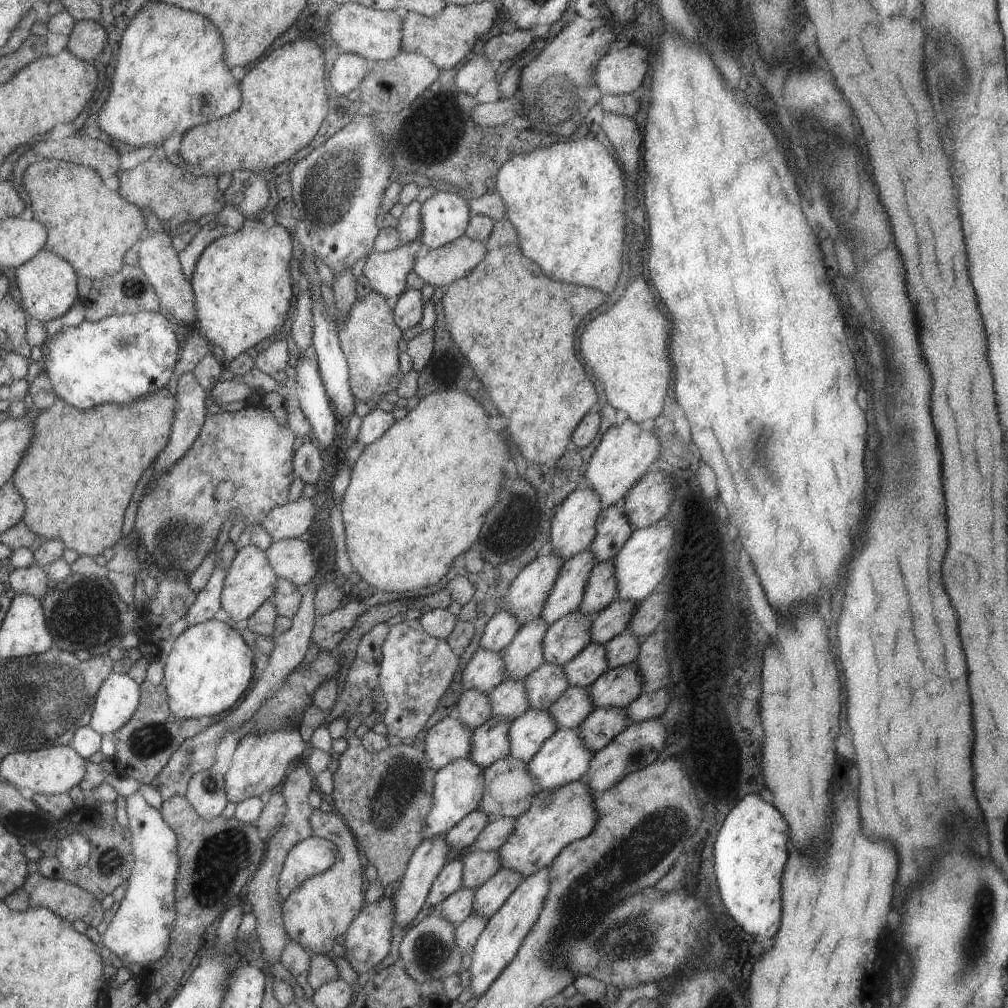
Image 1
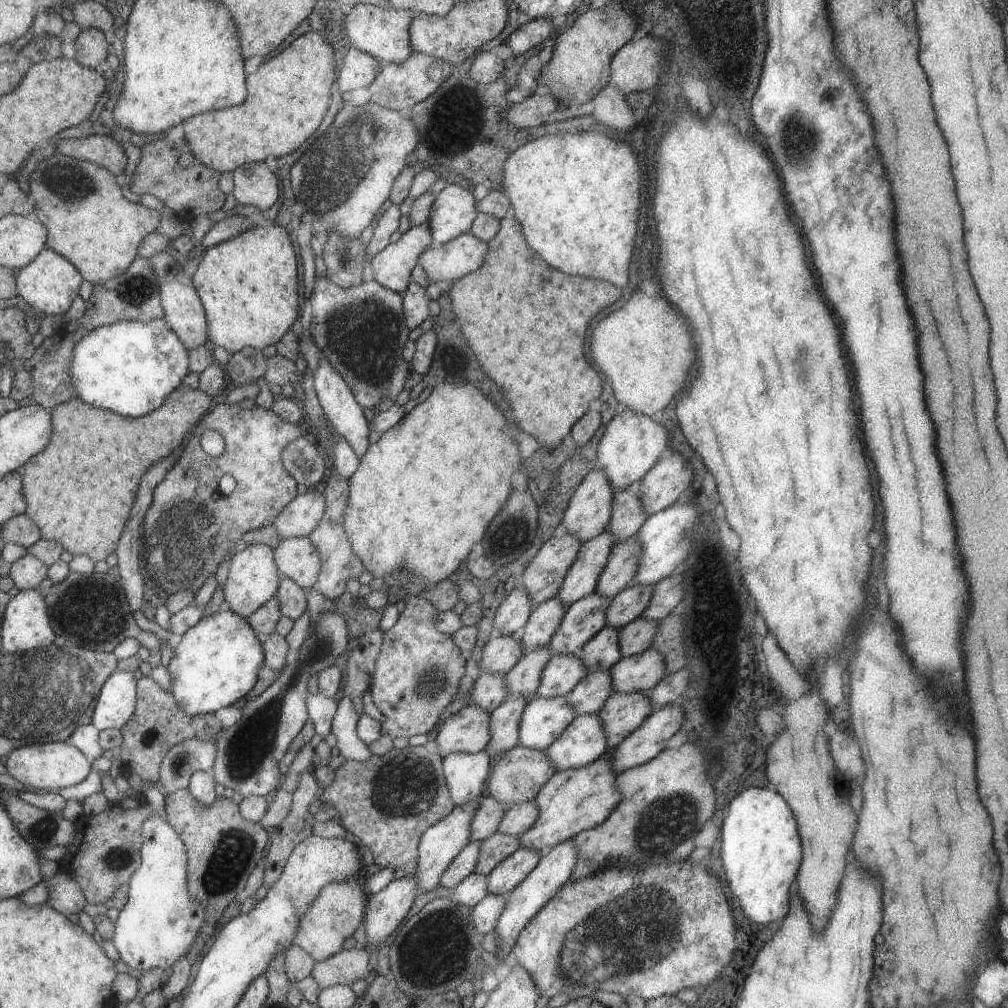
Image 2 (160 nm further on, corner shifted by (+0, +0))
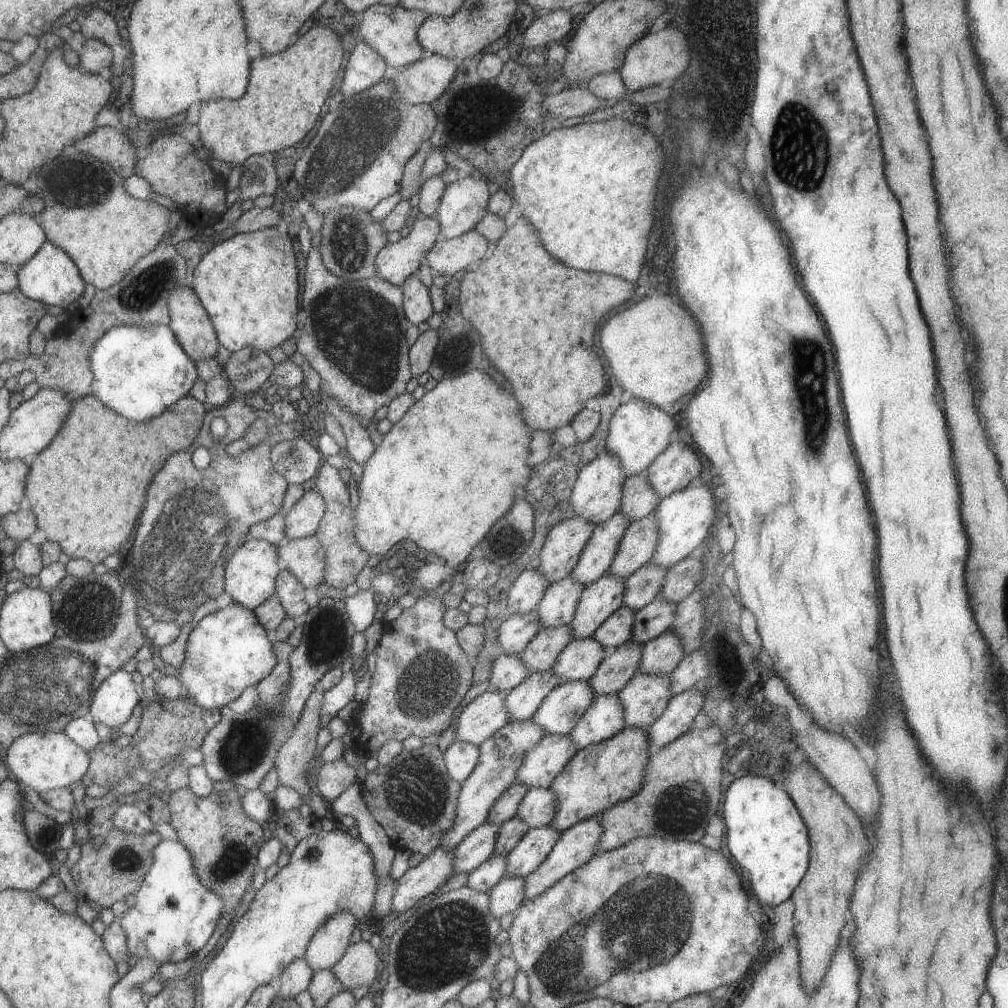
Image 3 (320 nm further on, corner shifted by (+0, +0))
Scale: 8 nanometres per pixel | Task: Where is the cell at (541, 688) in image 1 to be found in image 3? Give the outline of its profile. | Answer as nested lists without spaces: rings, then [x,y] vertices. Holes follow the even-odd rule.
[[[581,638],[571,640],[555,658],[551,672],[564,682],[588,680],[604,658],[605,651],[597,640]]]

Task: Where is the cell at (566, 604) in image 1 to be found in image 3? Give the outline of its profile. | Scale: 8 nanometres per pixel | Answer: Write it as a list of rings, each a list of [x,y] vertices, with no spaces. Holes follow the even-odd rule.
[[[617,511],[605,522],[593,526],[591,537],[587,540],[569,578],[573,578],[573,582],[579,582],[583,589],[608,573],[615,550],[628,524],[627,518]]]

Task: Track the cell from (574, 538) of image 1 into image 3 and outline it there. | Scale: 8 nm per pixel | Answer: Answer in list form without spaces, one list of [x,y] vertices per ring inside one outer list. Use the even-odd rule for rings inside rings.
[[[604,450],[599,456],[595,456],[589,464],[585,464],[581,468],[571,488],[569,504],[574,516],[585,518],[585,522],[591,522],[593,526],[611,518],[619,509],[621,488],[625,478],[626,476],[621,470],[621,464],[613,454]]]

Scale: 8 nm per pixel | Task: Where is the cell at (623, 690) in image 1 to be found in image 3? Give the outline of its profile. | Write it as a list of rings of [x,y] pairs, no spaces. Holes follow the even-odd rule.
[[[669,629],[642,645],[637,673],[667,676],[675,670],[684,656],[679,638]]]

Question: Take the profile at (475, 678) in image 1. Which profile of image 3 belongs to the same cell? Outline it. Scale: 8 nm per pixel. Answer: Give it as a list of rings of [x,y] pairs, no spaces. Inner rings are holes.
[[[535,611],[510,614],[497,628],[497,642],[503,654],[519,656],[539,631],[539,618]]]

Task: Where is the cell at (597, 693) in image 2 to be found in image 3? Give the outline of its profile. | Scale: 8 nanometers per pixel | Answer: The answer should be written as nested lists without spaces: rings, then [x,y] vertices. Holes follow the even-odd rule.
[[[627,640],[625,644],[607,650],[596,672],[587,680],[593,696],[618,694],[622,687],[637,673],[642,645]]]

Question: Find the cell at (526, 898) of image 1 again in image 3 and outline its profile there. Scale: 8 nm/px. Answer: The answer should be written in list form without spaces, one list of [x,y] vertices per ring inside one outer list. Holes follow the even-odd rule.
[[[600,815],[577,822],[577,824],[573,824],[573,826],[563,831],[545,860],[537,866],[536,870],[524,877],[525,882],[523,882],[523,900],[521,900],[521,904],[525,904],[531,898],[537,898],[541,892],[545,892],[545,890],[549,889],[549,886],[553,886],[554,882],[561,880],[563,876],[573,872],[579,866],[583,866],[587,860],[590,860],[597,853],[597,842],[599,842],[600,837]]]

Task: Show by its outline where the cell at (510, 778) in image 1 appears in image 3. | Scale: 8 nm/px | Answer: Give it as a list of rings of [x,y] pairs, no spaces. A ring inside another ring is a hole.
[[[546,734],[525,752],[517,766],[514,782],[521,782],[527,790],[548,788],[576,752],[573,742],[569,742],[569,735]]]

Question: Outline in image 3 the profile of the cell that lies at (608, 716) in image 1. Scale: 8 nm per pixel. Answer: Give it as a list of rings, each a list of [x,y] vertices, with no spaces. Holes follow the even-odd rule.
[[[636,673],[617,694],[625,728],[646,730],[672,698],[669,675]]]

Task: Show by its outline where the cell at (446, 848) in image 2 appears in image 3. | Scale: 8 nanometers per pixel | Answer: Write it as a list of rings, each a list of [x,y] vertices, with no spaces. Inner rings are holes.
[[[507,722],[499,728],[491,737],[481,742],[478,746],[479,758],[471,774],[460,783],[455,818],[449,830],[445,830],[439,838],[439,846],[445,850],[453,849],[471,830],[475,830],[487,819],[491,804],[515,781],[517,766],[521,763],[521,758],[533,744],[537,744],[544,734],[531,722]]]

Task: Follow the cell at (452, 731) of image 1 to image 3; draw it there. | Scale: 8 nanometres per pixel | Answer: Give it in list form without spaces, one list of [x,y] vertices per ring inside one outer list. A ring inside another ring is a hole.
[[[489,688],[469,702],[455,719],[455,741],[479,746],[508,721],[509,714],[503,706],[506,692]]]

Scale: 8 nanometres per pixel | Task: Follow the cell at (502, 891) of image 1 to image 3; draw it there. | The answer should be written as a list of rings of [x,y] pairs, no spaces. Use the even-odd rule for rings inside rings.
[[[549,825],[528,829],[505,856],[505,878],[524,878],[545,860],[560,832]]]

